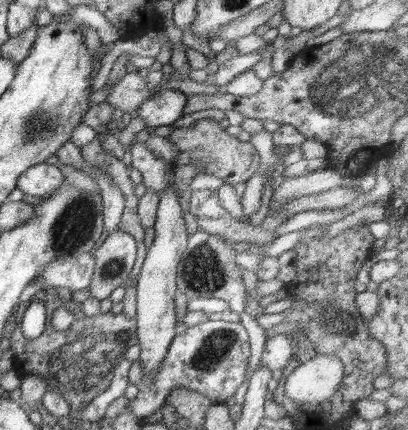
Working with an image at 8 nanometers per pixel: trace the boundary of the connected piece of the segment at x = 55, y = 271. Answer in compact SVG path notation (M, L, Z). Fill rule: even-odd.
M87 252L71 260L55 260L47 264L31 282L38 280L42 283L42 290L57 286L70 288L72 291L81 290L89 287L94 272L94 255Z

